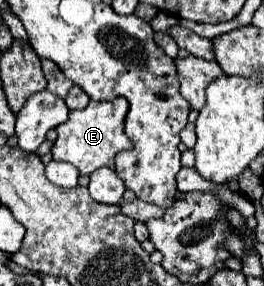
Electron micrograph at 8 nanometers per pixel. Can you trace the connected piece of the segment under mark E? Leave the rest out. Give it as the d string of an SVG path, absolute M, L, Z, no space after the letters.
M116 97L114 101L90 101L86 109L70 111L68 121L56 129L58 137L52 147L52 157L56 161L76 165L80 175L90 175L100 167L114 169L116 155L132 147L130 139L124 133L126 111L128 111L128 101L124 97Z

